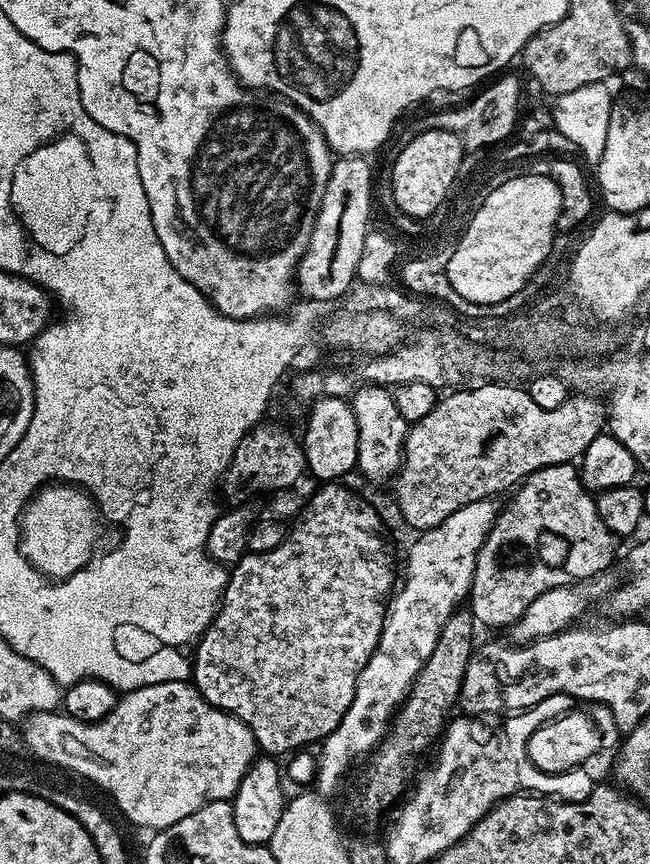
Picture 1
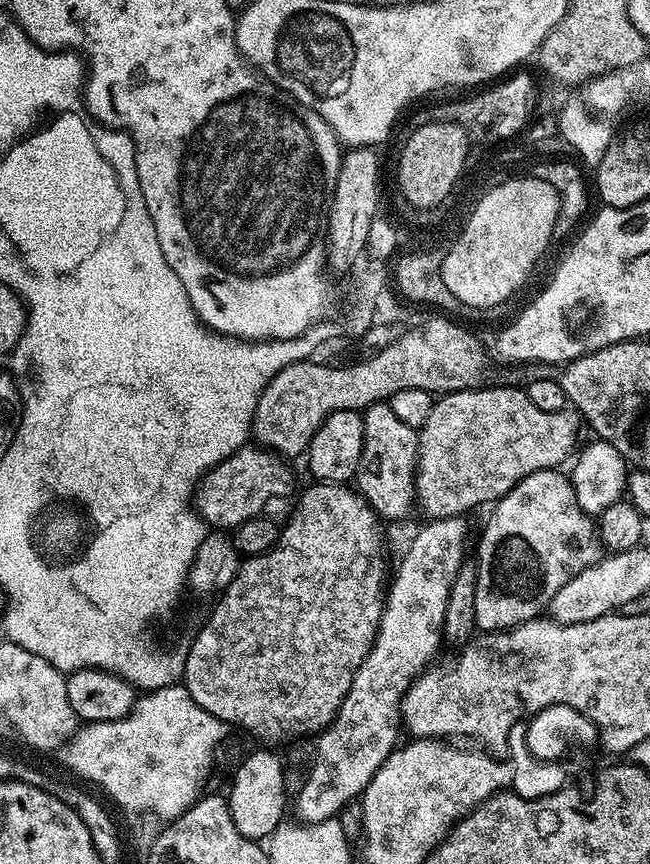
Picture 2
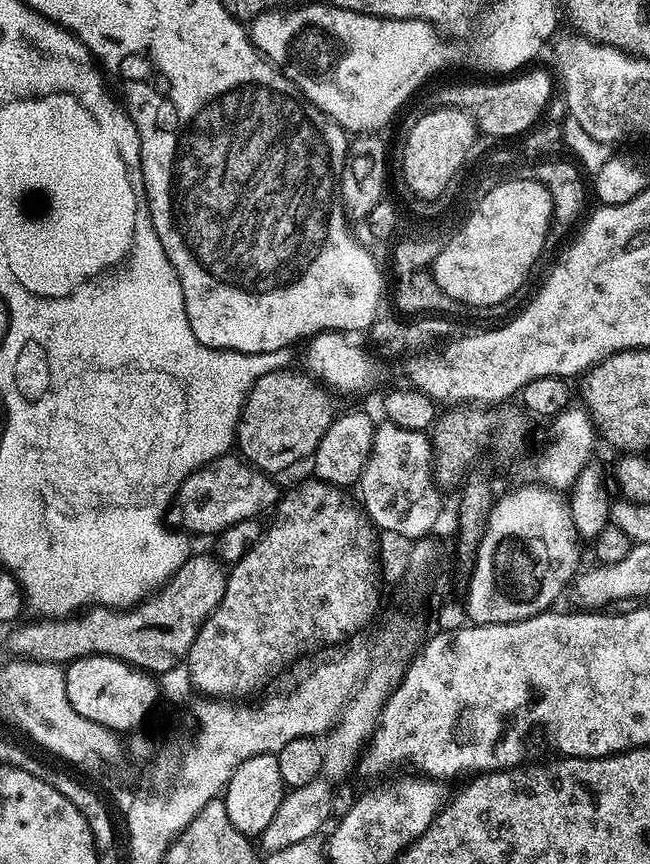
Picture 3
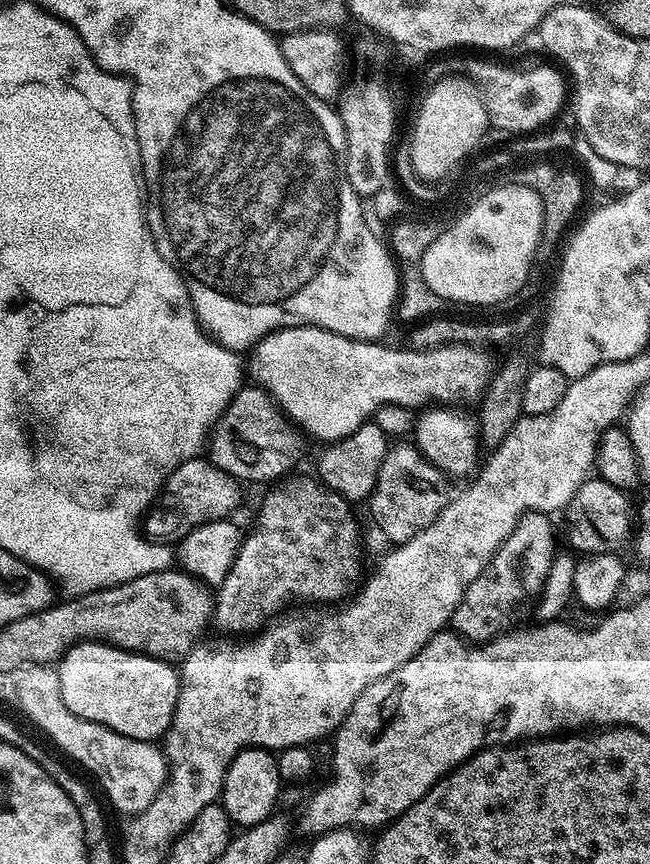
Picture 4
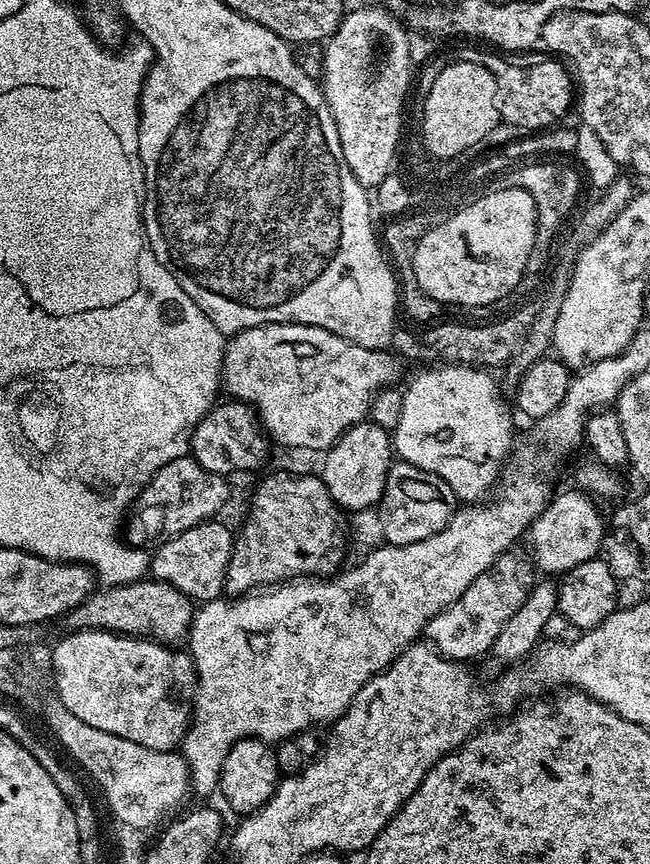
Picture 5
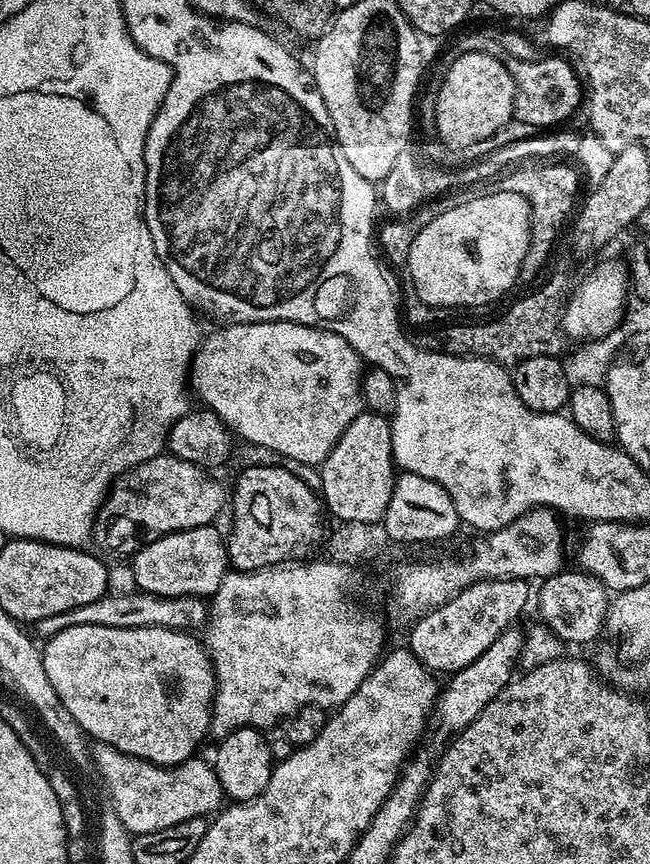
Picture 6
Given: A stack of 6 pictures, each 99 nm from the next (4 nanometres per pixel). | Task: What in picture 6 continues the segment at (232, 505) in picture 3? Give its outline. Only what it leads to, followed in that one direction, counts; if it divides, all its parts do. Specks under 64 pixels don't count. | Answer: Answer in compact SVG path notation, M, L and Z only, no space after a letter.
M161 454L159 456L155 456L153 460L148 460L144 464L139 464L137 468L132 468L129 472L125 472L123 476L118 477L115 484L113 484L112 487L108 489L106 493L106 510L101 511L99 515L97 515L96 523L94 525L95 535L98 537L98 540L100 536L101 542L104 543L110 551L117 552L118 555L128 558L139 552L140 549L143 548L145 543L149 540L156 540L160 536L169 536L171 532L181 532L187 528L202 528L211 525L213 521L215 521L212 519L214 519L215 516L223 510L223 508L225 511L226 488L224 492L223 486L220 485L219 482L216 481L215 478L212 477L208 472L211 471L205 470L203 467L201 467L201 465L191 464L190 462L186 462L182 458L178 458L177 456L171 454Z

